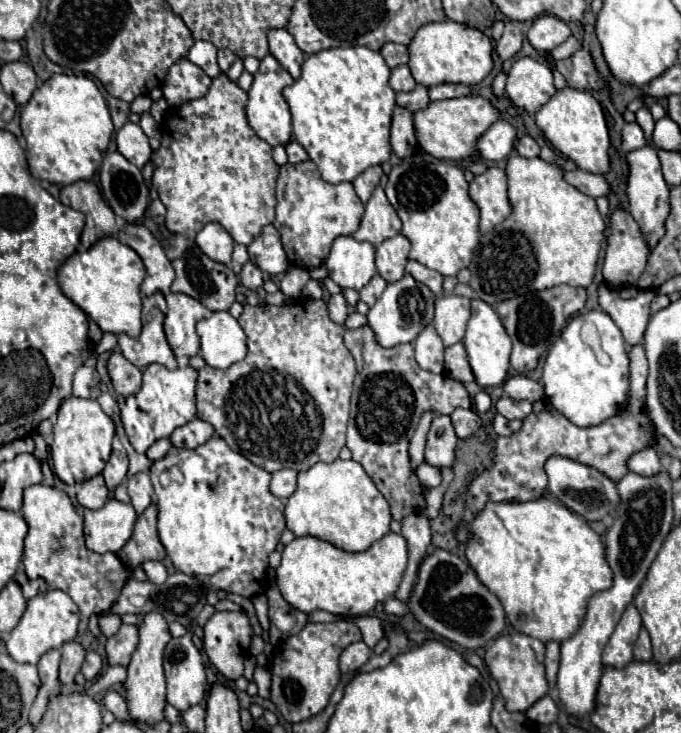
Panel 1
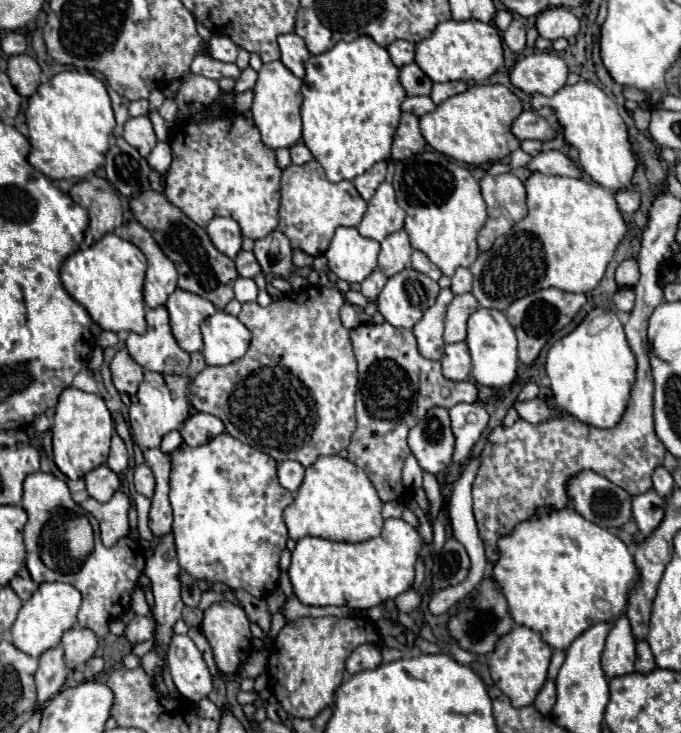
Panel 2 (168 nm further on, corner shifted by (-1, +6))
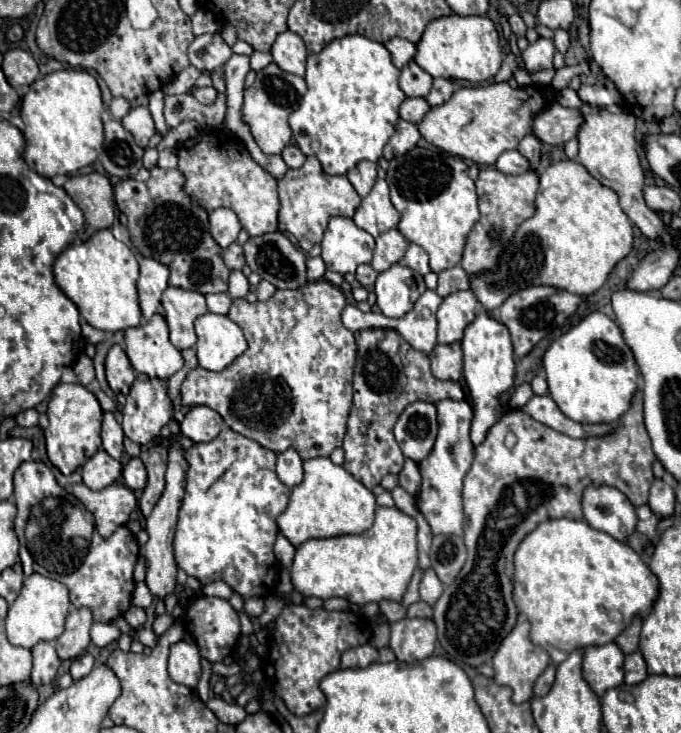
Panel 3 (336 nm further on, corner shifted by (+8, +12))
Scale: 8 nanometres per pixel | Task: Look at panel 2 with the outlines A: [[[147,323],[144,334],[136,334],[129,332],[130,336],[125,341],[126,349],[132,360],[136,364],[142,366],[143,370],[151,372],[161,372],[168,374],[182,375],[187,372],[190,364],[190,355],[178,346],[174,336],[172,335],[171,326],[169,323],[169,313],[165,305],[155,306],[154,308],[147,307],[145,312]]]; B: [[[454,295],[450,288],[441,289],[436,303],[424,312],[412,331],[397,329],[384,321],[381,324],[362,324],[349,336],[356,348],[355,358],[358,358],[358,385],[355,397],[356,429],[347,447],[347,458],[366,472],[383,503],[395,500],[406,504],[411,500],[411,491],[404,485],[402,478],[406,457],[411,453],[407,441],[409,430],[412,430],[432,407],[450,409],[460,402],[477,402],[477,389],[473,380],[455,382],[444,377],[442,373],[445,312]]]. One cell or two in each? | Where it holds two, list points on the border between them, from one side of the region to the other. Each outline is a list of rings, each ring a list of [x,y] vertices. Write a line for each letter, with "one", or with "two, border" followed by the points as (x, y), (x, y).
A: one
B: two, border (412, 331), (419, 353), (428, 359), (440, 361)

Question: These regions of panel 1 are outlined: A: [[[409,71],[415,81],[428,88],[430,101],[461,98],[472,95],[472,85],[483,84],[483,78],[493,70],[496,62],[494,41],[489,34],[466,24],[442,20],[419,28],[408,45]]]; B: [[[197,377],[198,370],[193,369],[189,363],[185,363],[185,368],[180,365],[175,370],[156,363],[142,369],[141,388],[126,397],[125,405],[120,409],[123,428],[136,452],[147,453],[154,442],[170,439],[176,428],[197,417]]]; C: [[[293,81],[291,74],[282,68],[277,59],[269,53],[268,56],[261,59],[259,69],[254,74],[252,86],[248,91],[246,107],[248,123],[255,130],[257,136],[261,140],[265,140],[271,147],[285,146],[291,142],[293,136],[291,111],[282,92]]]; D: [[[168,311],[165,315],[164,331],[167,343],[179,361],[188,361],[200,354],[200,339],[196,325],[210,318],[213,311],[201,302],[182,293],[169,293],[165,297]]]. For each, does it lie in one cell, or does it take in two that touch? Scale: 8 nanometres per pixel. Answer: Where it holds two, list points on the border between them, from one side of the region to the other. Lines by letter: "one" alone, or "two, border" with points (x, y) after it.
A: two, border (470, 86), (464, 83), (448, 82), (432, 85), (428, 89)
B: one
C: one
D: one

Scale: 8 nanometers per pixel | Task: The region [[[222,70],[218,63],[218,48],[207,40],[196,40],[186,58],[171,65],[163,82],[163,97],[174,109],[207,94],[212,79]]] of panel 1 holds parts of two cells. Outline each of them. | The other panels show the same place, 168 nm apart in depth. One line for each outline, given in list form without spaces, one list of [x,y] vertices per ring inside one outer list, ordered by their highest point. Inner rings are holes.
[[[196,40],[189,49],[187,59],[199,66],[209,78],[214,79],[222,74],[218,63],[218,48],[212,42],[207,40]]]
[[[182,58],[171,65],[163,82],[163,97],[174,109],[207,94],[212,79],[189,59]]]

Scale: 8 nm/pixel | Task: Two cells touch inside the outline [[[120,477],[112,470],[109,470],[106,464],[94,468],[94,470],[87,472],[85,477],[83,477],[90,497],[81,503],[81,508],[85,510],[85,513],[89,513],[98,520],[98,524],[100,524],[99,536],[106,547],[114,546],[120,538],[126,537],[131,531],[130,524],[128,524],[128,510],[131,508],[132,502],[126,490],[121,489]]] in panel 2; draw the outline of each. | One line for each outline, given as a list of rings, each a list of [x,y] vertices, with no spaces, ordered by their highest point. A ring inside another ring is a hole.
[[[106,464],[87,472],[83,480],[86,482],[86,490],[91,498],[97,502],[108,502],[116,491],[121,490],[121,476],[108,469]]]
[[[126,490],[116,491],[108,502],[97,502],[94,498],[89,497],[81,503],[81,508],[85,513],[89,513],[100,524],[99,536],[106,547],[116,544],[120,538],[129,535],[129,508],[131,508],[131,498],[127,495]]]

